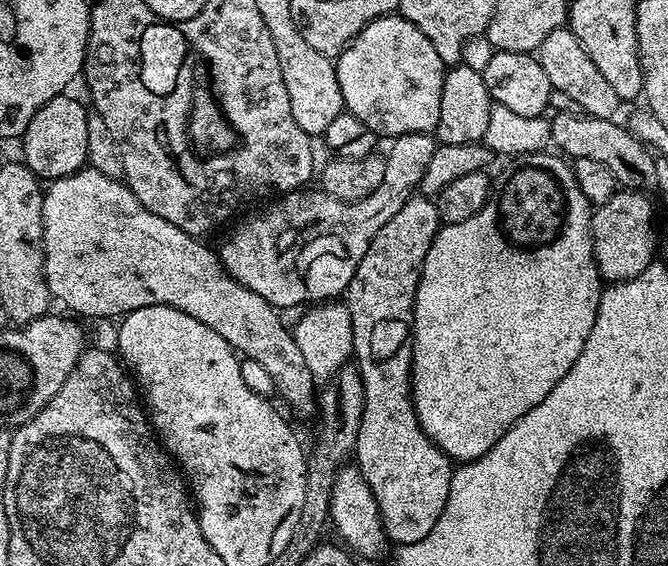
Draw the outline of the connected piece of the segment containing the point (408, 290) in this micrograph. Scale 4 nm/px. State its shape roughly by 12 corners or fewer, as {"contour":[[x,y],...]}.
{"contour":[[412,195],[346,293],[365,388],[354,464],[396,546],[422,542],[453,461],[412,401],[412,309],[441,227]]}

